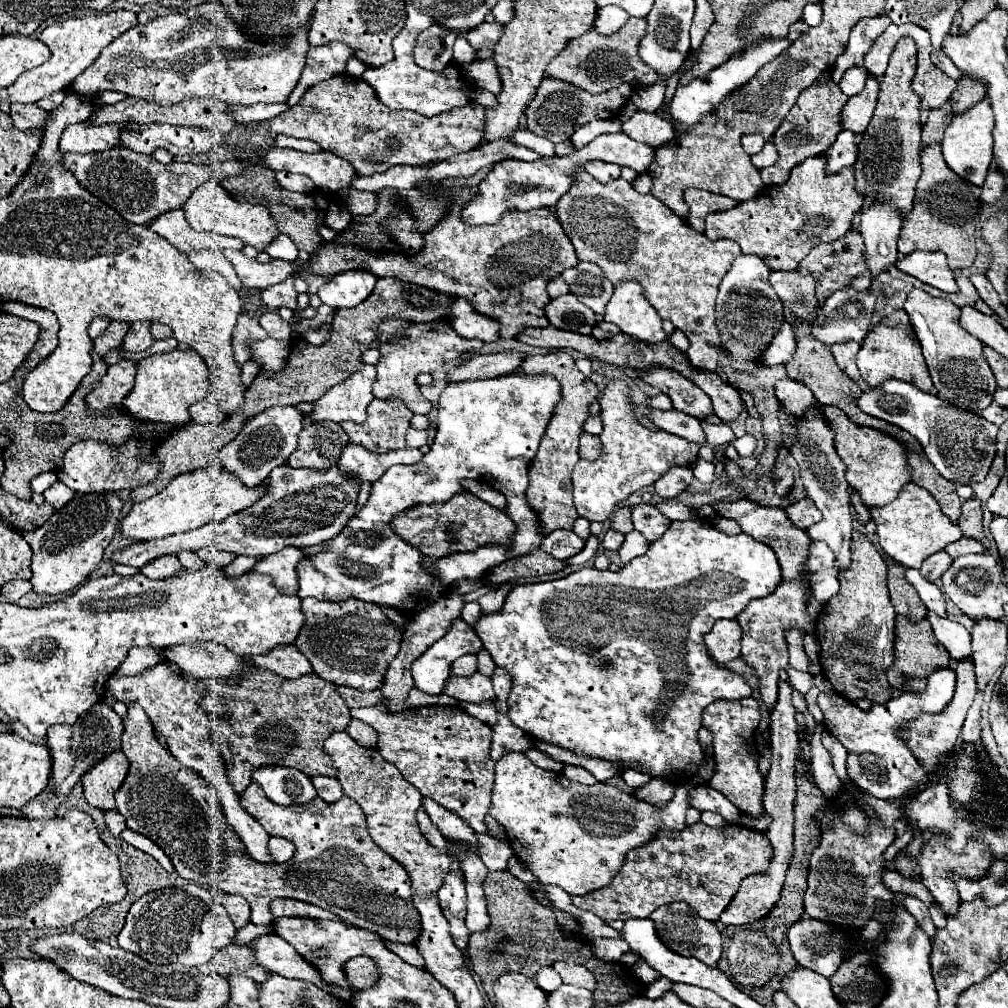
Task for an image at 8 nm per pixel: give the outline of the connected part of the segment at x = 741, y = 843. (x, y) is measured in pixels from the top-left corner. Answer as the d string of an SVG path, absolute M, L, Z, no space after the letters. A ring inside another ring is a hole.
M696 822L692 826L686 826L680 832L678 830L660 830L656 838L632 848L626 854L620 872L614 876L614 880L608 886L594 890L590 894L584 894L584 896L572 896L572 902L582 910L594 912L604 922L618 920L618 918L620 920L648 918L662 904L686 902L698 912L700 918L716 922L718 916L722 914L722 910L730 904L730 900L738 892L742 878L746 878L748 874L756 874L758 870L766 870L770 858L772 858L770 842L766 840L766 834L762 834L758 830L736 826L736 824L728 824L724 828L710 828L702 822Z

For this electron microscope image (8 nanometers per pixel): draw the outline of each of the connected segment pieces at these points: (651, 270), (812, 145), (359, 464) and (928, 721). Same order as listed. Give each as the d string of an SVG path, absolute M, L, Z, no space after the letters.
M578 172L572 188L558 200L554 208L564 232L570 236L578 258L600 266L612 284L634 280L642 286L646 300L662 320L670 320L678 330L686 334L692 346L690 364L700 370L716 370L720 334L714 322L714 302L718 286L734 264L740 248L734 240L708 240L704 234L690 228L686 220L676 216L652 194L640 194L624 178L610 184L598 184L588 172Z
M834 82L812 84L810 88L804 88L800 92L790 114L786 116L786 120L780 124L780 128L772 136L772 142L776 144L780 158L774 166L760 170L762 182L766 186L784 184L794 166L802 164L806 158L820 156L834 142L834 136L840 132L840 110L846 104L846 100L848 100L848 96Z
M348 444L338 460L338 470L344 472L346 476L348 474L354 474L356 476L356 482L358 484L374 484L390 466L394 464L416 464L424 454L418 450L418 448L404 448L404 450L394 450L387 453L379 454L375 452L366 452L366 448L362 446L356 446L356 444Z
M956 660L954 672L956 672L958 682L956 682L956 694L954 694L954 700L950 702L950 708L946 708L946 712L942 712L942 716L920 716L918 720L914 720L914 724L910 724L910 728L906 728L906 732L902 732L902 736L906 736L906 740L910 740L910 746L914 748L914 754L922 760L926 772L934 770L940 754L946 754L954 748L954 744L960 736L966 712L976 696L976 674L974 674L972 660Z

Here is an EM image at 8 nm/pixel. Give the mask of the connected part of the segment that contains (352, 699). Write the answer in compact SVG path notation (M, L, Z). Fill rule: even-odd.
M338 686L338 694L348 702L350 708L362 708L362 706L376 706L382 700L382 690L370 690L370 692L362 692L362 690L354 690L354 688L346 688L346 686Z

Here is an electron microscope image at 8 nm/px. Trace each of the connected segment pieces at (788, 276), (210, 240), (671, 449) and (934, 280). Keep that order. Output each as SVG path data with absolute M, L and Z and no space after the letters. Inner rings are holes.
M772 272L770 284L776 290L784 306L788 306L796 320L812 324L818 318L820 304L814 304L814 284L812 276L798 276L798 272Z
M170 210L150 224L150 230L174 244L182 254L200 250L226 250L234 248L234 238L226 238L214 232L198 232L184 220L184 210Z
M612 380L606 384L602 406L602 454L596 460L580 460L572 472L574 504L582 518L604 522L616 508L630 498L632 492L652 486L672 466L692 466L698 458L698 444L682 440L664 430L650 430L634 418L634 408L628 404L630 388L624 380ZM630 408L630 410L628 410Z
M916 250L908 256L904 256L902 260L898 260L896 268L918 278L920 282L926 282L934 288L940 288L944 292L958 292L954 274L948 268L948 260L942 252Z

